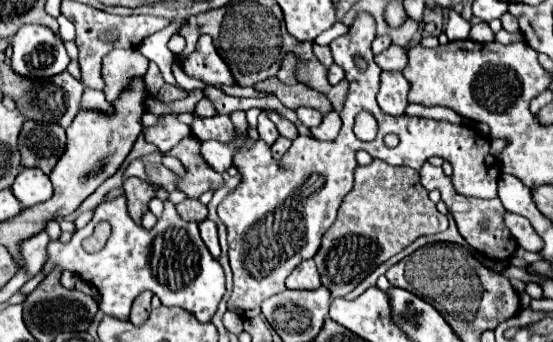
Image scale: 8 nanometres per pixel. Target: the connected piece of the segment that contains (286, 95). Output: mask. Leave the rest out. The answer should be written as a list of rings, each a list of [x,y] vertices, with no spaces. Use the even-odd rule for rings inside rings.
[[[272,76],[272,78],[266,78],[266,80],[258,82],[254,88],[256,88],[258,92],[272,92],[272,94],[276,94],[278,100],[280,100],[286,108],[292,108],[292,110],[296,110],[296,108],[300,108],[300,106],[316,108],[316,110],[320,110],[322,114],[328,114],[328,112],[332,110],[332,106],[330,106],[330,102],[326,100],[326,96],[322,96],[320,92],[310,90],[308,86],[304,86],[304,84],[300,84],[300,82],[290,86],[290,84],[280,82],[276,76]]]

